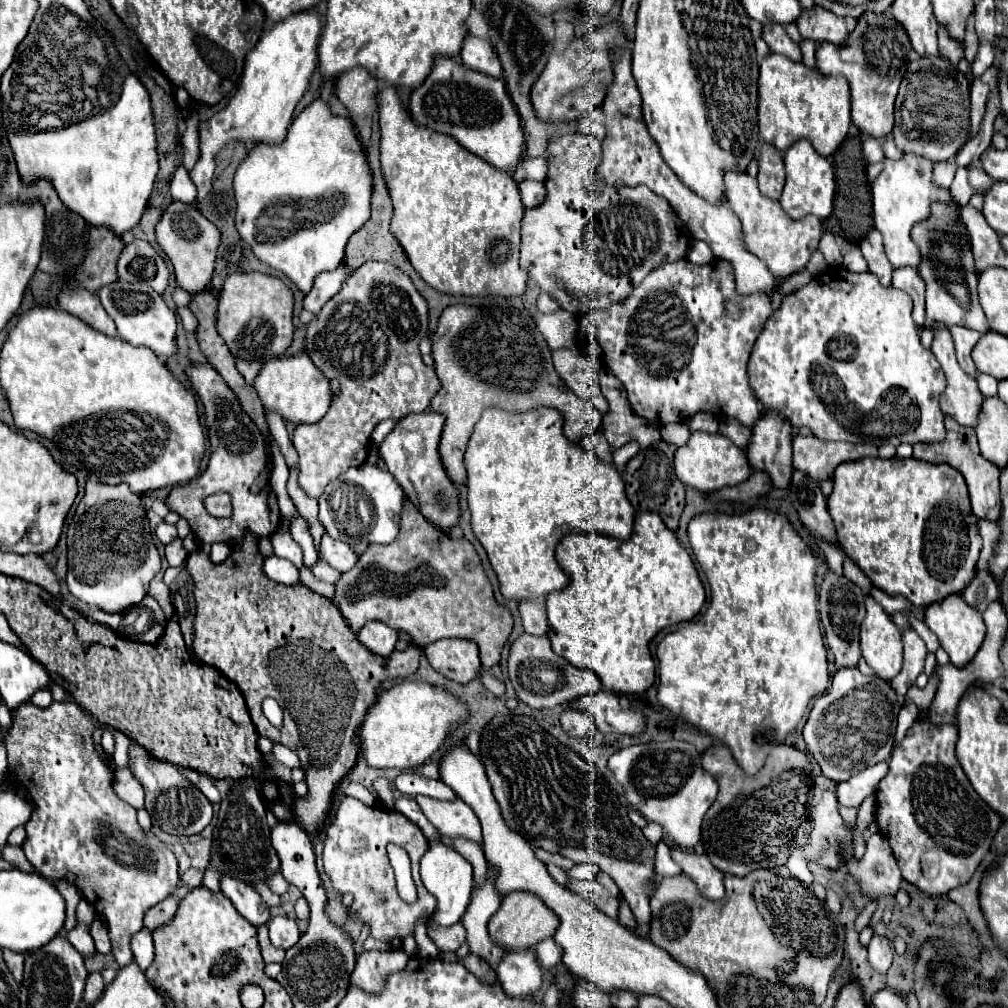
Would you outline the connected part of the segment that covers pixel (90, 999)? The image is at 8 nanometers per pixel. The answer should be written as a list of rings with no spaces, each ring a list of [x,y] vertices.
[[[91,972],[91,974],[87,976],[83,1000],[85,1000],[87,1004],[93,1004],[93,1002],[103,994],[103,988],[105,988],[105,982],[103,982],[101,972]]]

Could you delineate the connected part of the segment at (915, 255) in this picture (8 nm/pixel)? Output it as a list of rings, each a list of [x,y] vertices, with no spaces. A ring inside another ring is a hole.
[[[905,154],[899,160],[889,160],[883,158],[883,170],[875,178],[871,186],[873,194],[873,222],[875,228],[883,234],[883,244],[885,244],[885,254],[893,268],[901,266],[919,266],[919,248],[911,242],[911,228],[925,220],[929,216],[929,204],[931,202],[949,202],[949,190],[937,188],[931,184],[931,170],[933,162],[927,158],[915,156],[915,154]]]

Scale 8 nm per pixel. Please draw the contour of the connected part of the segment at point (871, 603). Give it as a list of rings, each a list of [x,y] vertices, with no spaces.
[[[867,596],[865,606],[867,606],[867,616],[861,624],[861,654],[879,678],[893,680],[901,672],[901,632],[891,622],[891,616],[883,608],[879,608],[879,604],[871,596]]]

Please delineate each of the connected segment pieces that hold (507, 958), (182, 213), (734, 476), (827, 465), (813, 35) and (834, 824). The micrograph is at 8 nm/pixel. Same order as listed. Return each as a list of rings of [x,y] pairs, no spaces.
[[[533,948],[521,952],[505,952],[497,968],[497,980],[511,998],[533,998],[541,988],[543,970],[535,960]]]
[[[171,202],[169,208],[163,212],[159,224],[155,226],[157,242],[161,250],[169,256],[177,284],[187,290],[189,294],[197,294],[207,288],[211,282],[211,274],[215,268],[215,254],[219,246],[219,230],[193,206],[183,202]]]
[[[693,432],[689,442],[675,452],[675,474],[679,480],[695,488],[699,492],[715,492],[725,486],[735,486],[745,482],[751,476],[751,466],[743,450],[739,450],[729,438],[723,434],[707,434],[707,432]]]
[[[793,434],[793,466],[801,472],[807,472],[813,480],[821,482],[821,480],[831,480],[835,468],[841,462],[849,462],[849,460],[859,460],[861,454],[865,454],[865,458],[877,458],[877,446],[875,444],[849,444],[849,442],[825,442],[819,440],[815,436],[801,436],[801,434]]]
[[[813,6],[811,10],[803,10],[795,22],[797,22],[799,34],[815,42],[843,44],[845,36],[849,34],[843,18],[835,16],[823,6]]]
[[[823,792],[821,800],[811,808],[813,830],[807,836],[805,848],[801,848],[805,860],[815,862],[821,870],[835,870],[839,866],[837,842],[843,848],[845,860],[853,854],[851,832],[843,824],[837,812],[837,796],[833,792]]]

